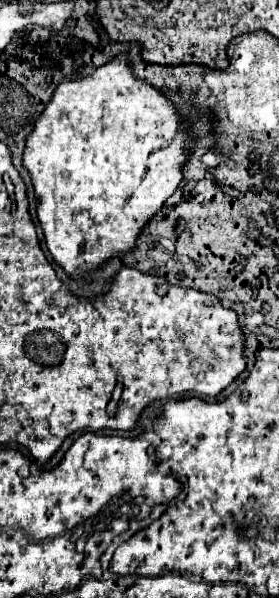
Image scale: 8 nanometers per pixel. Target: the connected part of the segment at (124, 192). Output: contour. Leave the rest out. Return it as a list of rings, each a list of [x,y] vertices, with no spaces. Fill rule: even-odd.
[[[126,53],[98,67],[92,75],[68,75],[56,87],[50,103],[26,137],[22,165],[30,173],[34,185],[34,195],[38,199],[36,211],[46,247],[70,279],[86,281],[112,257],[136,249],[144,227],[160,213],[166,199],[184,179],[182,169],[194,149],[188,137],[188,123],[182,123],[182,131],[178,129],[176,105],[132,73]]]

